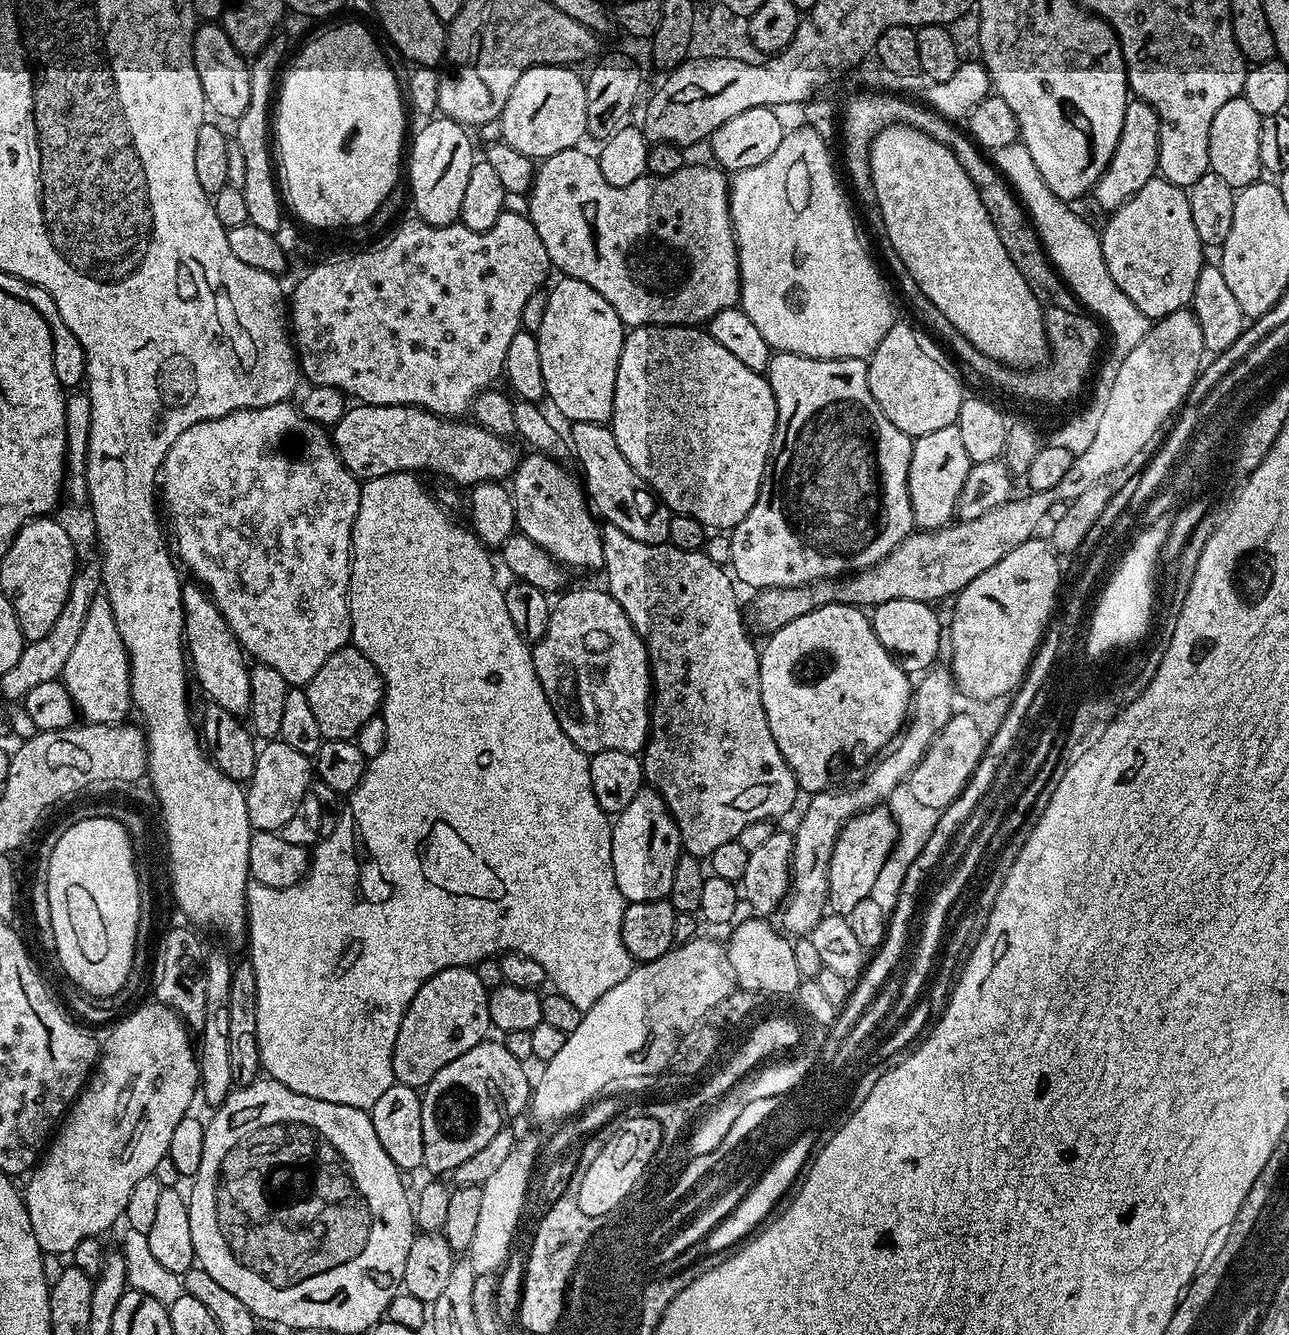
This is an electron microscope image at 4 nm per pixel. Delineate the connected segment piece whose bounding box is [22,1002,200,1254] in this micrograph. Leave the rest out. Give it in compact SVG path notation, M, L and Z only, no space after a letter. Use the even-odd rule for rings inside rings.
M149 1002L141 1008L134 1008L121 1024L111 1025L112 1033L105 1044L103 1041L96 1067L84 1091L76 1097L59 1125L58 1134L51 1137L42 1159L27 1177L28 1189L22 1192L24 1206L34 1238L38 1238L38 1246L43 1253L70 1254L82 1238L104 1236L104 1231L116 1219L119 1221L123 1217L126 1201L130 1199L135 1184L152 1175L154 1166L167 1156L174 1126L189 1115L191 1108L188 1107L192 1099L197 1099L200 1082L198 1052L194 1040L192 1044L188 1037L188 1025L177 1012L164 1004Z

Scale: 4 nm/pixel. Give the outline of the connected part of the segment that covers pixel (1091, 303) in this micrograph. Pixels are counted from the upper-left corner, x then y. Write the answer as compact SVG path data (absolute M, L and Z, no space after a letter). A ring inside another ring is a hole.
M1007 144L995 149L994 156L996 168L1019 197L1025 212L1031 216L1044 251L1048 253L1048 259L1052 261L1053 268L1060 273L1068 289L1093 317L1102 321L1107 335L1108 332L1112 335L1112 344L1117 348L1117 353L1134 350L1134 346L1138 346L1138 342L1142 342L1142 338L1148 333L1150 321L1146 314L1142 314L1142 310L1138 310L1138 306L1134 306L1134 302L1130 302L1130 298L1126 298L1126 294L1122 294L1118 282L1110 278L1110 270L1102 254L1100 232L1092 229L1072 209L1075 207L1060 200L1054 190L1046 186L1042 174L1038 174L1038 166L1034 166L1034 158L1030 158L1030 150L1026 150L1024 144Z

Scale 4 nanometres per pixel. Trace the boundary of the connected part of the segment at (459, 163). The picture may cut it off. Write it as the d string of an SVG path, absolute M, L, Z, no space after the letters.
M447 118L429 119L416 132L416 137L411 137L410 151L406 156L406 180L412 187L412 204L416 207L415 215L434 227L455 224L459 221L462 210L462 197L466 191L466 181L470 178L470 170L474 163L472 156L472 140L468 137L469 129L456 120Z

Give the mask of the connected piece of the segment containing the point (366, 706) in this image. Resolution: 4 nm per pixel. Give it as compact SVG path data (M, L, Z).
M356 647L340 648L322 665L322 670L314 674L314 678L306 686L310 698L310 710L314 710L314 719L318 722L318 730L322 730L325 740L351 740L370 722L372 716L381 711L384 703L384 679L380 677L380 671L366 658L364 652L359 652Z

